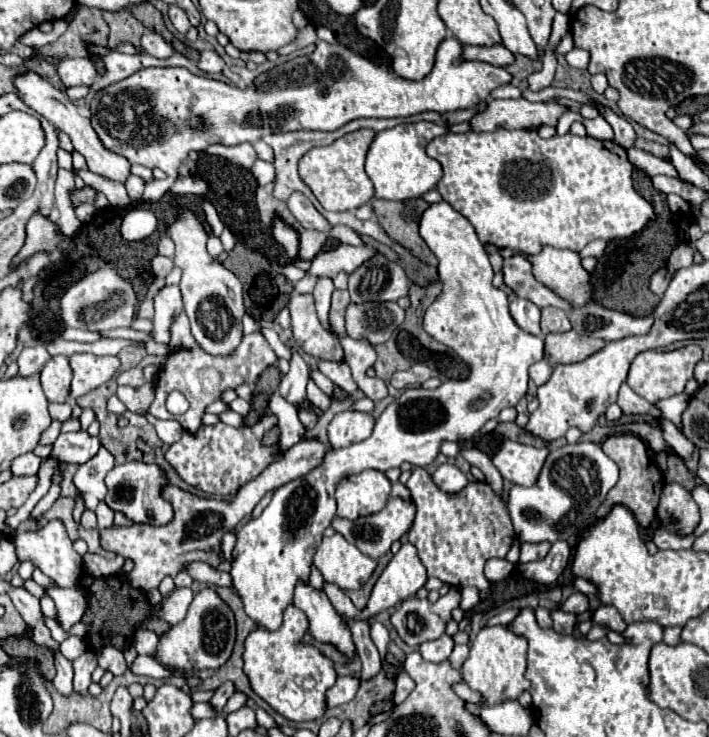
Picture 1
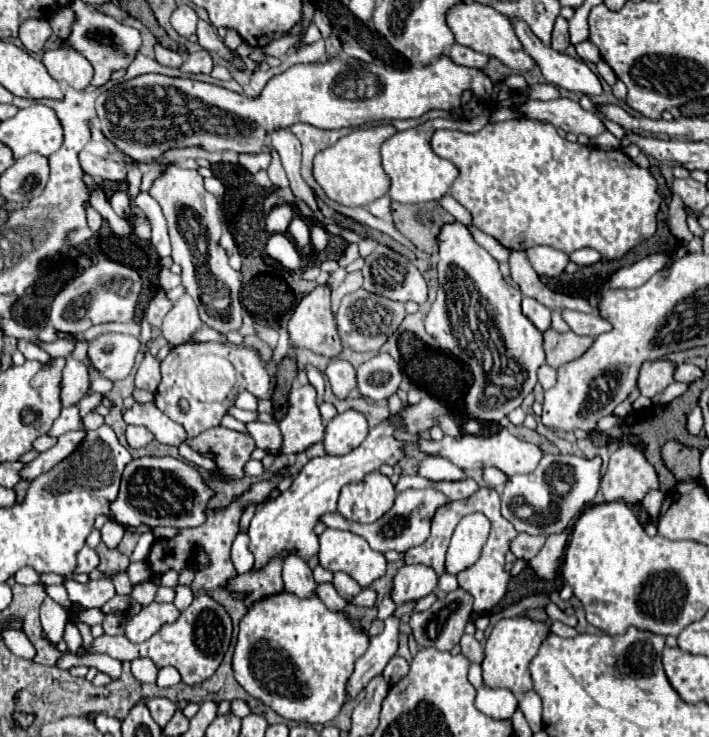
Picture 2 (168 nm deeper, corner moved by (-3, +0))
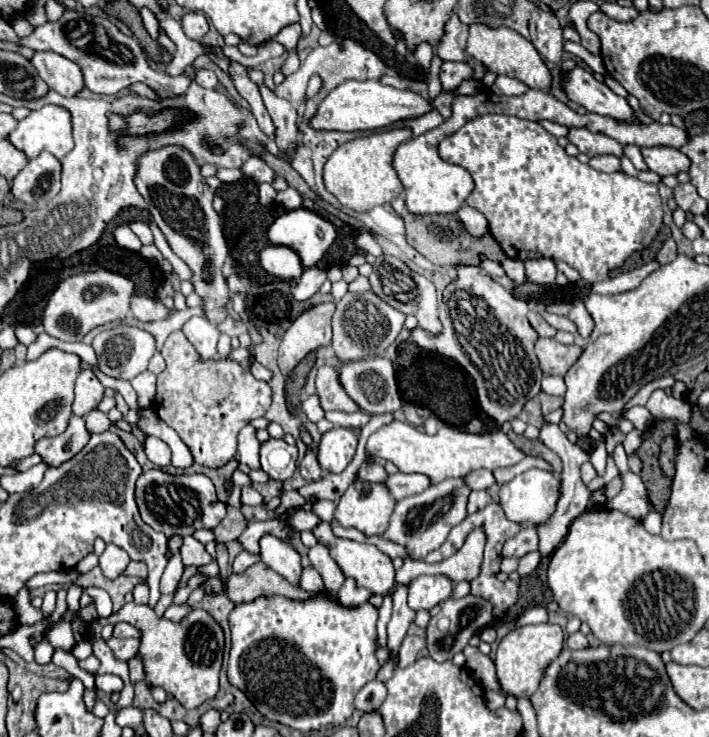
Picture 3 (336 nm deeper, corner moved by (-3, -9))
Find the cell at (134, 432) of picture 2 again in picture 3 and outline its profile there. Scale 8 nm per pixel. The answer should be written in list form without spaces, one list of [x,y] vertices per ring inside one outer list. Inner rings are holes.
[[[148,437],[146,443],[144,443],[144,451],[146,451],[146,457],[148,457],[154,465],[158,465],[158,467],[170,465],[170,455],[172,455],[172,451],[170,451],[170,447],[168,447],[162,439],[158,439],[158,437]]]

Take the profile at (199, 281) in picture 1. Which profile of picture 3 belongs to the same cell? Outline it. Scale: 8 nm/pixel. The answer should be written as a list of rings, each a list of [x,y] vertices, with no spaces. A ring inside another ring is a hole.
[[[164,145],[160,149],[146,151],[138,159],[138,169],[134,175],[138,193],[146,201],[154,223],[164,233],[172,251],[192,269],[194,291],[204,297],[204,303],[212,299],[214,303],[206,309],[210,321],[224,321],[228,285],[222,277],[222,265],[228,255],[226,239],[220,227],[220,215],[212,207],[214,191],[208,187],[206,179],[200,175],[200,167],[192,153],[180,145]]]

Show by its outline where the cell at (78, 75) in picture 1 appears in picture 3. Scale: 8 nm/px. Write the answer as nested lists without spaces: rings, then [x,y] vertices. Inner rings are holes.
[[[34,51],[30,63],[36,67],[38,75],[48,83],[48,87],[60,95],[72,97],[84,87],[82,71],[70,59],[56,55],[52,51]]]

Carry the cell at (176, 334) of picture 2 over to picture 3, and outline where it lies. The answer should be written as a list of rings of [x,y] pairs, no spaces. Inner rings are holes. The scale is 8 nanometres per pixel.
[[[192,317],[184,327],[182,327],[184,335],[188,337],[188,341],[196,347],[200,361],[210,361],[216,359],[218,351],[216,351],[216,343],[220,337],[220,331],[202,317]]]

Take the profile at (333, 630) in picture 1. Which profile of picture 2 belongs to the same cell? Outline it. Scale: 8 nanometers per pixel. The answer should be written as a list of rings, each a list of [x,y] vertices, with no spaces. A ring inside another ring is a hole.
[[[288,556],[284,560],[282,578],[284,578],[286,592],[296,594],[298,598],[312,598],[312,596],[316,596],[316,586],[318,584],[312,578],[312,570],[298,556]]]

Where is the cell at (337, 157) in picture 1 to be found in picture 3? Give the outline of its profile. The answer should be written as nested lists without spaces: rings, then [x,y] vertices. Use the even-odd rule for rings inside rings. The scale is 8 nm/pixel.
[[[404,127],[404,129],[392,129],[388,133],[386,131],[372,133],[372,135],[358,137],[354,141],[340,145],[330,155],[328,163],[324,165],[326,189],[330,193],[334,193],[344,207],[348,207],[356,213],[364,213],[364,211],[370,211],[376,205],[390,203],[404,189],[394,167],[392,167],[394,151],[398,149],[398,145],[402,145],[410,137],[412,137],[412,131],[408,127]]]

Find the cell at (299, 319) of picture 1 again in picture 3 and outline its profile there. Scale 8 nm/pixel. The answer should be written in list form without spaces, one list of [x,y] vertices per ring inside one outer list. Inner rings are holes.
[[[322,303],[308,311],[304,311],[284,333],[280,351],[278,351],[278,367],[284,377],[312,351],[318,347],[330,345],[332,339],[332,321],[334,303]]]

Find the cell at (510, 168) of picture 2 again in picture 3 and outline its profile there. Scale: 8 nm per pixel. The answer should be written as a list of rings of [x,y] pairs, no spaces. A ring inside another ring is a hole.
[[[480,115],[472,121],[468,121],[464,127],[460,127],[454,135],[448,135],[440,147],[440,157],[448,163],[454,163],[454,165],[460,165],[464,169],[468,169],[474,177],[474,191],[472,195],[466,199],[466,205],[482,211],[488,219],[488,229],[490,233],[494,235],[494,239],[500,243],[500,247],[504,249],[504,253],[512,259],[538,259],[538,257],[548,257],[548,259],[562,259],[566,261],[570,267],[574,267],[582,279],[586,279],[588,283],[596,283],[596,281],[602,281],[608,277],[608,273],[612,269],[618,269],[634,251],[640,251],[644,249],[646,245],[652,243],[652,239],[656,237],[658,229],[662,227],[662,199],[660,199],[660,193],[658,193],[658,187],[656,185],[650,185],[650,183],[644,183],[636,177],[630,177],[630,175],[624,175],[620,171],[616,173],[600,173],[596,169],[592,169],[590,165],[586,163],[580,163],[576,157],[570,157],[558,143],[556,143],[556,137],[550,135],[540,123],[534,123],[534,121],[526,121],[526,119],[518,119],[518,117],[508,117],[508,115]]]

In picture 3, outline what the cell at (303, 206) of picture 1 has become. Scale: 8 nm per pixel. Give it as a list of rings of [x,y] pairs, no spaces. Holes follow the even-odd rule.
[[[250,69],[248,77],[258,85],[260,95],[264,99],[264,105],[276,125],[276,145],[280,151],[292,155],[296,151],[296,139],[298,139],[298,129],[296,129],[296,109],[292,107],[290,101],[278,97],[274,91],[270,91],[264,85],[264,73],[260,69]]]

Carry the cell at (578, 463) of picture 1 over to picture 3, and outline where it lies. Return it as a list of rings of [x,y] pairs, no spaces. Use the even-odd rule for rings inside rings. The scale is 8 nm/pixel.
[[[530,469],[500,485],[500,505],[510,521],[544,523],[558,501],[558,477],[550,471]]]

